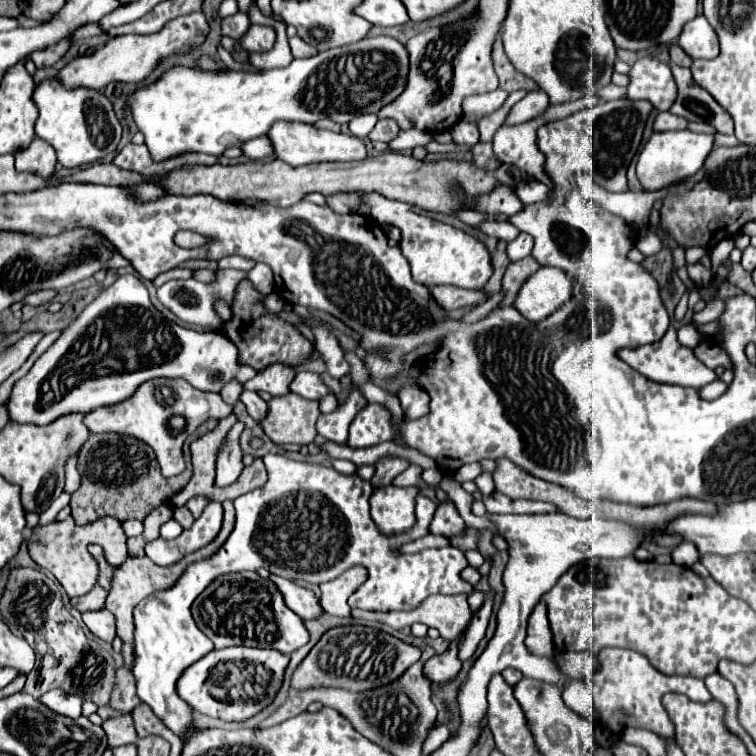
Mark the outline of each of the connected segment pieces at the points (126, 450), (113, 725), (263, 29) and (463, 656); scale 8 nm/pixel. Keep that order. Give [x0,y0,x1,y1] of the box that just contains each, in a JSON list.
[[69,434,195,524],[103,714,137,748],[239,24,275,52],[459,598,491,660]]

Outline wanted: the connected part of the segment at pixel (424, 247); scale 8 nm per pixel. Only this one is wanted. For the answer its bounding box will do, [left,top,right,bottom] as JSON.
[365,194,493,290]

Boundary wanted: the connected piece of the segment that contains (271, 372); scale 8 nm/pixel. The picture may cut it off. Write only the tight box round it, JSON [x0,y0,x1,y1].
[245,364,295,396]

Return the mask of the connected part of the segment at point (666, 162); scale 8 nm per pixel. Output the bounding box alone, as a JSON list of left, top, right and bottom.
[637,130,713,192]

